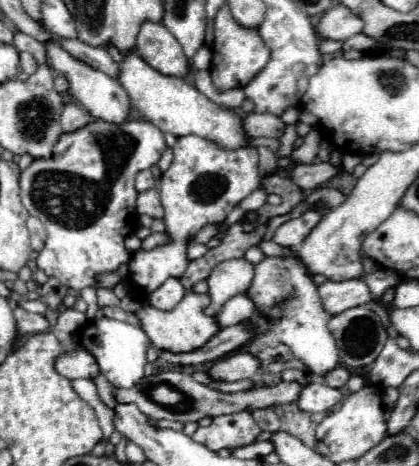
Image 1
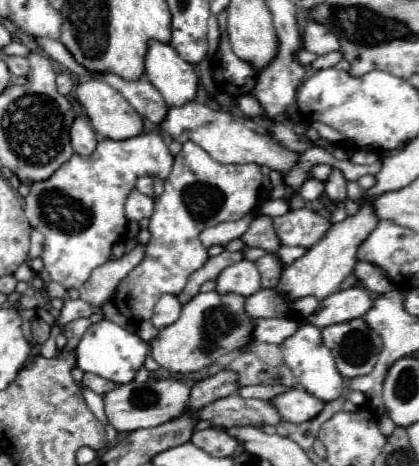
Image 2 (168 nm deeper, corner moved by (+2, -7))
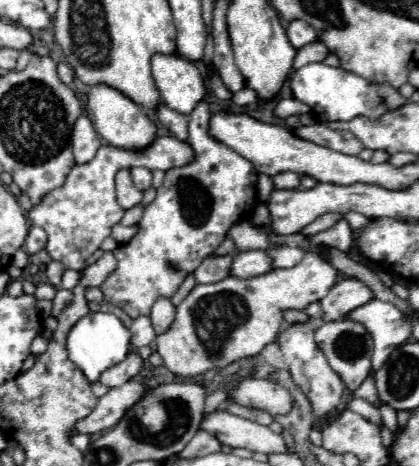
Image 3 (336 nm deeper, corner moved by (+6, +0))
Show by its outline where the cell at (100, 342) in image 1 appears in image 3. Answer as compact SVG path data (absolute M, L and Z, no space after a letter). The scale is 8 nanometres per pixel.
M90 312L72 326L66 348L68 348L68 358L76 364L76 368L80 368L90 382L96 382L106 368L118 364L120 360L124 360L124 356L128 356L132 344L128 328L124 328L124 324L114 314Z

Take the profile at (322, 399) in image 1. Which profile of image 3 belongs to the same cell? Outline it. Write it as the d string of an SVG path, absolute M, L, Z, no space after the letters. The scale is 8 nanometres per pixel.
M244 378L238 386L228 390L228 400L246 406L246 408L258 408L272 416L286 414L292 410L292 396L290 392L270 380L258 380L258 378Z

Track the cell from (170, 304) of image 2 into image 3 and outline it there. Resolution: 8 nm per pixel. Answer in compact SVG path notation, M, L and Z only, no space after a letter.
M158 300L154 304L154 308L152 308L150 320L152 320L154 332L164 334L174 322L174 306L172 306L172 302L170 300Z

